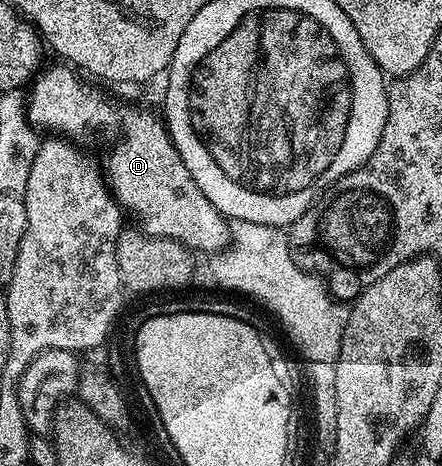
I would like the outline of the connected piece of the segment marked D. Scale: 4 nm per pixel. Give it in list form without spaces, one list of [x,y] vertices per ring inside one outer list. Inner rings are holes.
[[[46,66],[32,80],[27,91],[25,105],[30,123],[42,132],[52,133],[54,136],[64,137],[70,141],[81,141],[81,138],[88,133],[89,127],[117,127],[118,139],[114,141],[109,156],[106,157],[105,163],[103,162],[103,174],[109,190],[112,191],[117,204],[121,206],[122,212],[129,214],[130,211],[134,221],[137,222],[134,224],[146,235],[179,241],[183,246],[197,253],[224,251],[231,242],[229,238],[230,220],[220,215],[215,209],[215,205],[211,205],[211,201],[207,201],[203,189],[199,189],[199,185],[195,185],[195,177],[191,177],[187,165],[183,165],[183,157],[179,157],[173,144],[173,138],[169,135],[169,129],[164,122],[158,116],[156,119],[151,112],[144,111],[141,107],[120,107],[119,104],[112,103],[99,88],[84,83],[80,79],[82,76],[72,66],[60,66]]]

